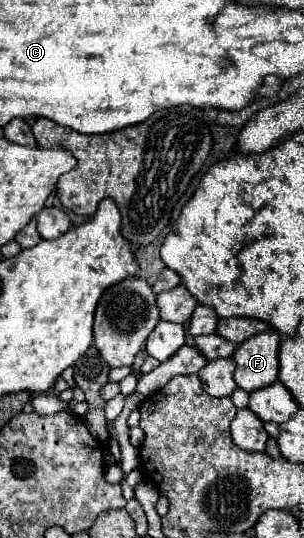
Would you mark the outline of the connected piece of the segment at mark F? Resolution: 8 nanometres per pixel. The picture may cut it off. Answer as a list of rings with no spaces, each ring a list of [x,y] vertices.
[[[262,331],[244,343],[240,343],[234,351],[236,371],[234,379],[240,389],[252,393],[266,385],[278,381],[278,345],[280,333]]]

